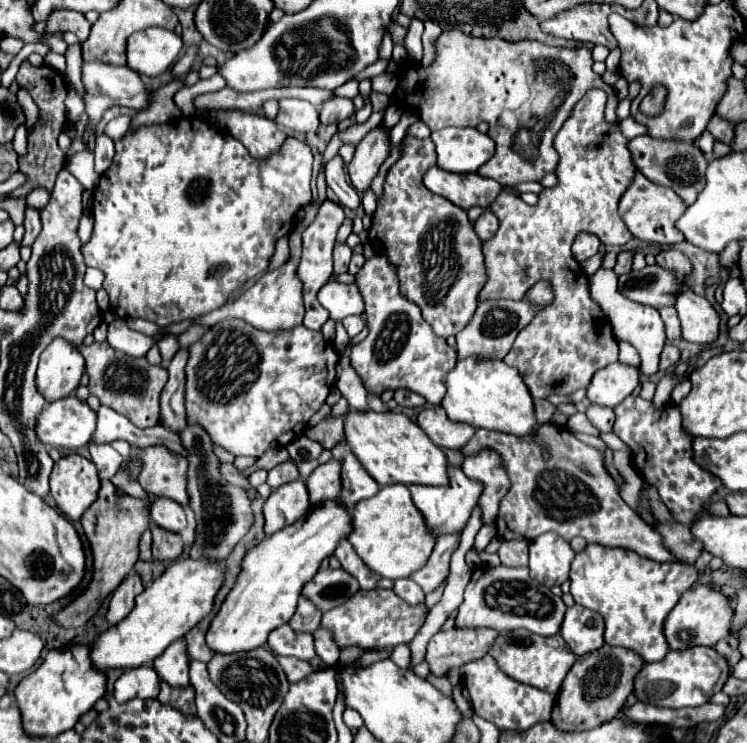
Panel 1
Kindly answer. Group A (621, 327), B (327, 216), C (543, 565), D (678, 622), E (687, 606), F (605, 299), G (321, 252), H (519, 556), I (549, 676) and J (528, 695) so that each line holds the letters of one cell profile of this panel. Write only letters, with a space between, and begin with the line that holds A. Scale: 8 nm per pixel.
A F
B G
C
D E
H
I
J

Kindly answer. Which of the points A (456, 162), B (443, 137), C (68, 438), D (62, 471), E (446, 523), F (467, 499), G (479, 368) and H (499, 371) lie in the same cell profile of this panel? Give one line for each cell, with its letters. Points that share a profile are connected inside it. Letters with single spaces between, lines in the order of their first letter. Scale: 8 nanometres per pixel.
A B
C
D
E F
G H

